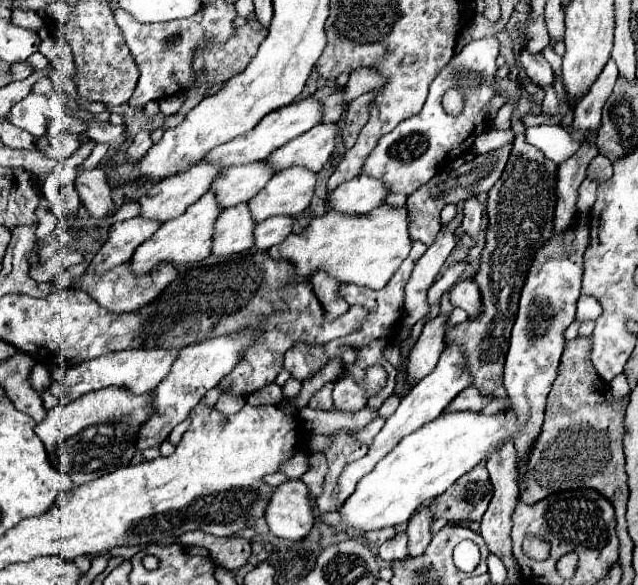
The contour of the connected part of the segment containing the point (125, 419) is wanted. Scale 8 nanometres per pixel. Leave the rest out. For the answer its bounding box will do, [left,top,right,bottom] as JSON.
[35,390,151,486]

